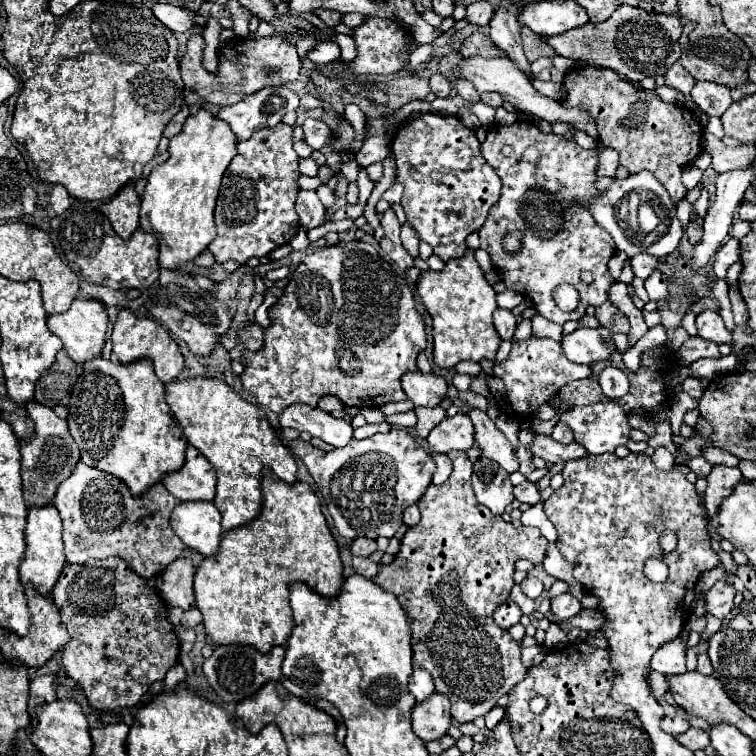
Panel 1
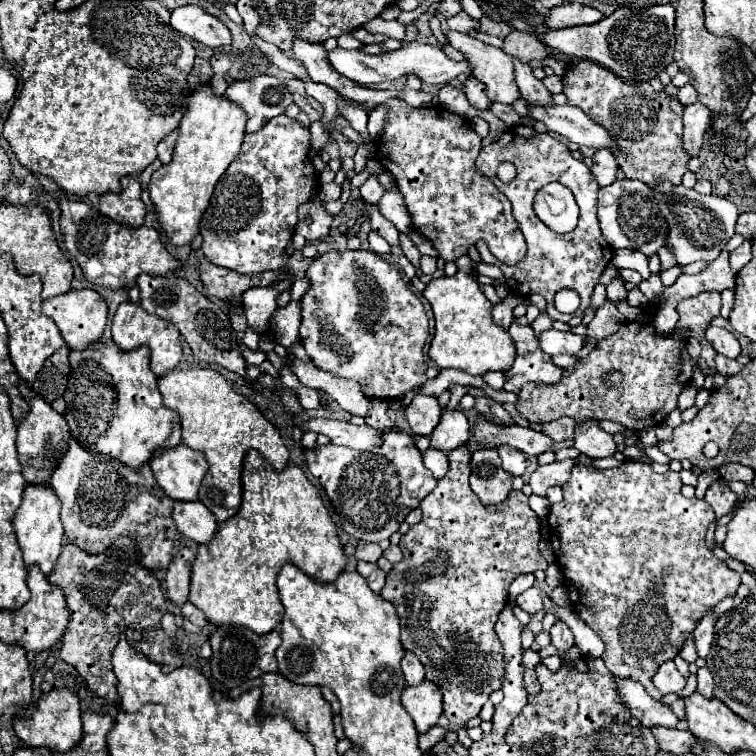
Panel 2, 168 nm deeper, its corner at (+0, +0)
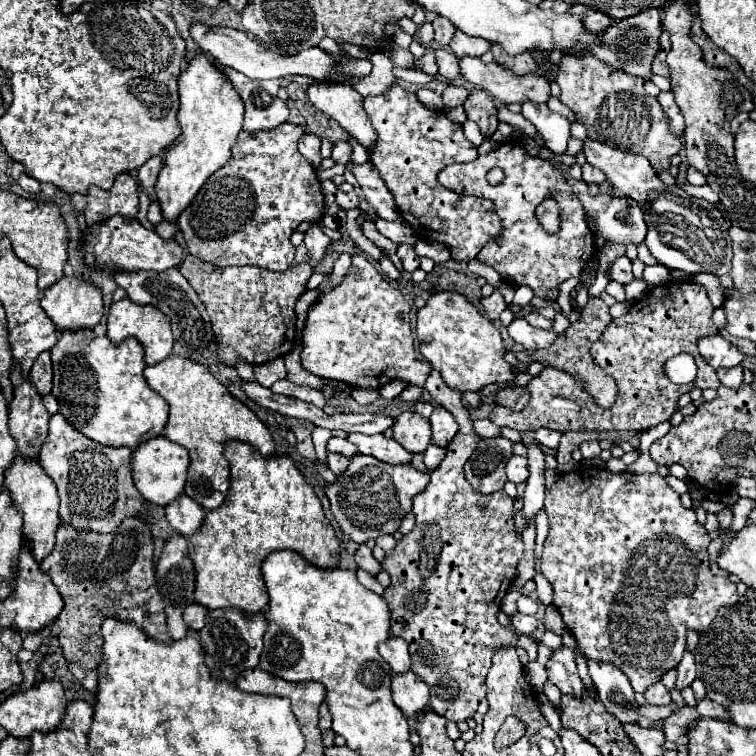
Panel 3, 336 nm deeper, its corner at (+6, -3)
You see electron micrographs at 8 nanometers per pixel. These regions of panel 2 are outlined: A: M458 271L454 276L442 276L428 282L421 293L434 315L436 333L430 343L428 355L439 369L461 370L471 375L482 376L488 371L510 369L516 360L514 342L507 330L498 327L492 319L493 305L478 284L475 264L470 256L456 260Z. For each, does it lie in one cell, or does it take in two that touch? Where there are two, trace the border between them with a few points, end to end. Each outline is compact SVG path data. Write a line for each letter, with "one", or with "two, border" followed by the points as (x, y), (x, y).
A: one

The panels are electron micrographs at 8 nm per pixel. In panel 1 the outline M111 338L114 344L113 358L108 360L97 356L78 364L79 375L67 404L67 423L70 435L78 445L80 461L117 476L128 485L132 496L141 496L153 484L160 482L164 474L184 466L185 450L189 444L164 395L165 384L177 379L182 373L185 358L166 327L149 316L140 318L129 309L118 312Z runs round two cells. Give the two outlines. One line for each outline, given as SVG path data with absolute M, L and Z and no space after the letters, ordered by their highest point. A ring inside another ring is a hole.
M129 309L120 310L113 326L111 338L112 344L114 344L113 356L117 361L129 364L144 357L152 359L153 372L164 384L177 379L184 369L185 358L180 346L173 340L174 337L166 327L149 316L140 318Z
M97 356L78 364L78 371L76 384L67 404L67 423L70 435L78 445L80 461L120 478L128 485L132 496L141 496L153 484L160 482L164 474L184 466L185 450L189 444L184 439L182 427L164 399L165 384L153 372L152 359L144 357L122 364L114 357L108 360Z

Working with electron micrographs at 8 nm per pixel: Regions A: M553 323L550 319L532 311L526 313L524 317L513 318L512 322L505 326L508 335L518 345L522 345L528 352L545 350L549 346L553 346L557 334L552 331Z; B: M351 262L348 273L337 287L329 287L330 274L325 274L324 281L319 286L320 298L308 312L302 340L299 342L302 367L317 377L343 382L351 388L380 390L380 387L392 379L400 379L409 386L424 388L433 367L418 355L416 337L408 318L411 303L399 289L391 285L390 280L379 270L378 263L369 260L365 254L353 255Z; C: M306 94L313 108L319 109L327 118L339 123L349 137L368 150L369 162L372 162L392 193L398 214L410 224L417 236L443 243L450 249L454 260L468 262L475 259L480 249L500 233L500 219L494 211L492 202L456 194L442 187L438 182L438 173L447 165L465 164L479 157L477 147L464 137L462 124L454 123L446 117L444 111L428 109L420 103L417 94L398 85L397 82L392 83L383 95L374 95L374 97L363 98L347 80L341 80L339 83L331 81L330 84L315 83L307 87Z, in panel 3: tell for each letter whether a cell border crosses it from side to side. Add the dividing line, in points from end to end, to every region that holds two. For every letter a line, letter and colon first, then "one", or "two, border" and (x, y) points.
A: two, border (523, 318), (531, 325), (551, 330)
B: one
C: two, border (362, 97), (361, 104), (376, 132), (376, 141), (370, 153)

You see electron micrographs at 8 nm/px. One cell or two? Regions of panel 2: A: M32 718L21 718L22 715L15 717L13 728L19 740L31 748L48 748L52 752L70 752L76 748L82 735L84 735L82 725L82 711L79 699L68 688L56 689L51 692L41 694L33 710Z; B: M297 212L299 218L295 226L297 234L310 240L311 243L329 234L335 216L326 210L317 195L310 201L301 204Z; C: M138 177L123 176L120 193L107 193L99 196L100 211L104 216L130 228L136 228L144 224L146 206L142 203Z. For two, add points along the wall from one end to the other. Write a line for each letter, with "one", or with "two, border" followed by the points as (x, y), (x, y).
A: one
B: one
C: one

